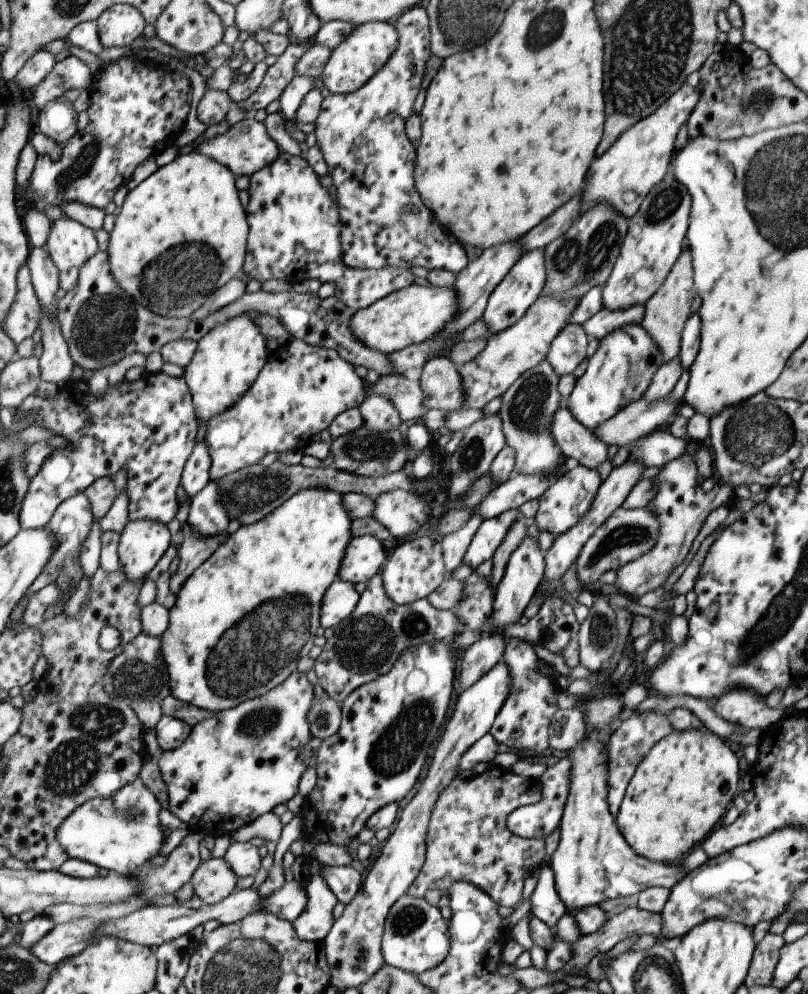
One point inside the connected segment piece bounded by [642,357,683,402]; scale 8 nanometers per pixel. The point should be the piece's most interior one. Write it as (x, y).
(667, 373)

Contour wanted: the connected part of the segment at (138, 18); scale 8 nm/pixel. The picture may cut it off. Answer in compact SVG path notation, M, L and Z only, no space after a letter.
M115 3L107 7L94 20L97 25L97 38L105 47L129 47L145 28L141 13L127 3Z

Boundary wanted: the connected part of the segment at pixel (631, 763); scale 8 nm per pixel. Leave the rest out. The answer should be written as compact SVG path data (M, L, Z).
M643 711L632 713L629 718L619 722L615 730L611 733L604 751L607 753L607 784L608 811L614 817L620 808L620 802L623 798L629 779L637 768L638 762L649 752L649 749L664 736L667 736L673 730L668 716L660 712Z

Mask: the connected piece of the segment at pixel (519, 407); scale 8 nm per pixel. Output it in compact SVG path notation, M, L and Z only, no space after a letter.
M543 359L533 368L525 370L500 396L500 407L495 414L501 421L504 441L514 450L513 474L554 473L563 457L549 434L552 414L560 406L560 394L556 387L558 377L550 362Z

